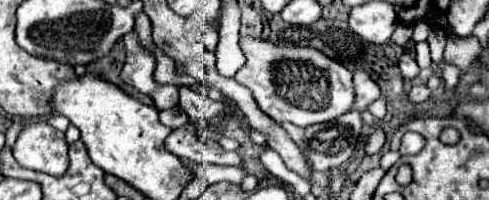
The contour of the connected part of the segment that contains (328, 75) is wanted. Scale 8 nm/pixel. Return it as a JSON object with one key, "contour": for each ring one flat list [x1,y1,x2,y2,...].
{"contour":[[240,37,240,49,246,55,246,63,234,75,234,79,250,89,256,105,266,115,270,115,276,123,288,121,298,127,308,127,314,123,328,123,352,107,352,101,354,101,352,73,338,61,324,55,322,51,314,47,280,47,272,41,256,39,256,37]]}

